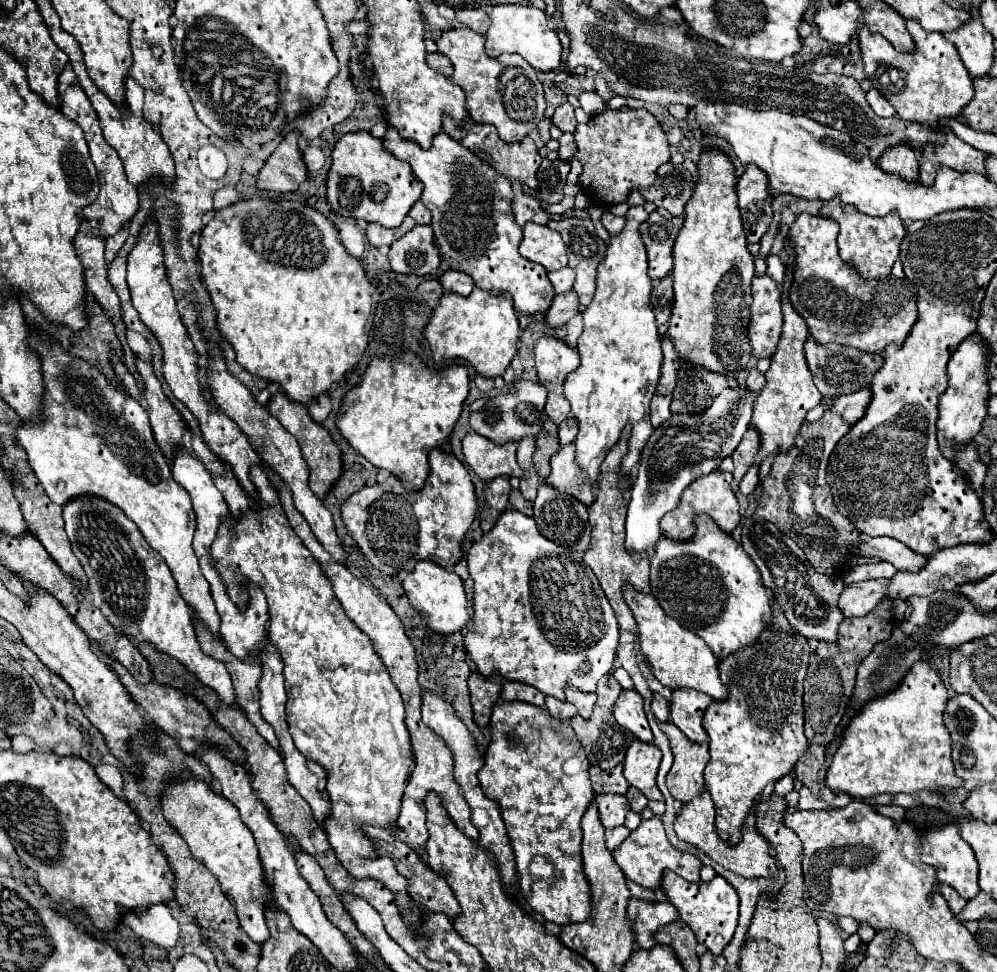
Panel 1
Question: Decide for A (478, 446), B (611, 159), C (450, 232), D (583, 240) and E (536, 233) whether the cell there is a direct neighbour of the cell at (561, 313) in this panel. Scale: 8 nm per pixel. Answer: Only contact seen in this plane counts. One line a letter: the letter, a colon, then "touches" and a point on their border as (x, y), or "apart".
A: apart
B: apart
C: touches (550, 304)
D: touches (577, 299)
E: apart

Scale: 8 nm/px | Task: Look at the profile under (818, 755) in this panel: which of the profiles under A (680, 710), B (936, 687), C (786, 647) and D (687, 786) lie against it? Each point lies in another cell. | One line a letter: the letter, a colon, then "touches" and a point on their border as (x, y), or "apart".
A: apart
B: touches (826, 783)
C: touches (803, 714)
D: apart

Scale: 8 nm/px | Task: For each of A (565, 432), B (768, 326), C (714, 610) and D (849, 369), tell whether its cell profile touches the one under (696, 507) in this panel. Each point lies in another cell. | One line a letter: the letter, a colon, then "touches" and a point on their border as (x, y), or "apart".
A: apart
B: apart
C: touches (695, 529)
D: apart

